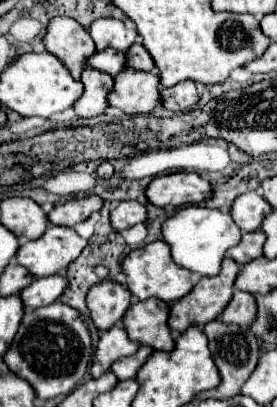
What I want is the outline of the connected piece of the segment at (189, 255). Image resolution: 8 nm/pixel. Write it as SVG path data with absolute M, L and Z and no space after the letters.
M201 206L181 208L175 216L167 218L167 222L163 224L163 240L169 242L173 260L179 266L193 270L201 276L217 276L219 274L221 260L225 258L229 248L239 244L241 234L243 232L233 222L231 214L225 214L221 210L201 208Z

